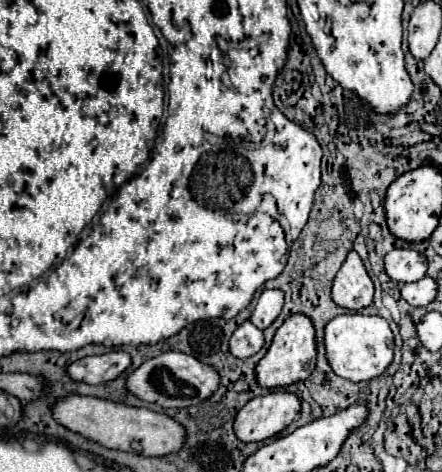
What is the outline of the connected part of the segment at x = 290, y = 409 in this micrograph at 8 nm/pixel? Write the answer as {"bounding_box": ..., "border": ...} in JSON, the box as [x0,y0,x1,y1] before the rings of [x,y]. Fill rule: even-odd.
{"bounding_box":[234,391,300,441],"border":[[[276,391],[248,401],[236,415],[234,431],[240,441],[264,441],[286,429],[300,413],[294,393]]]}

